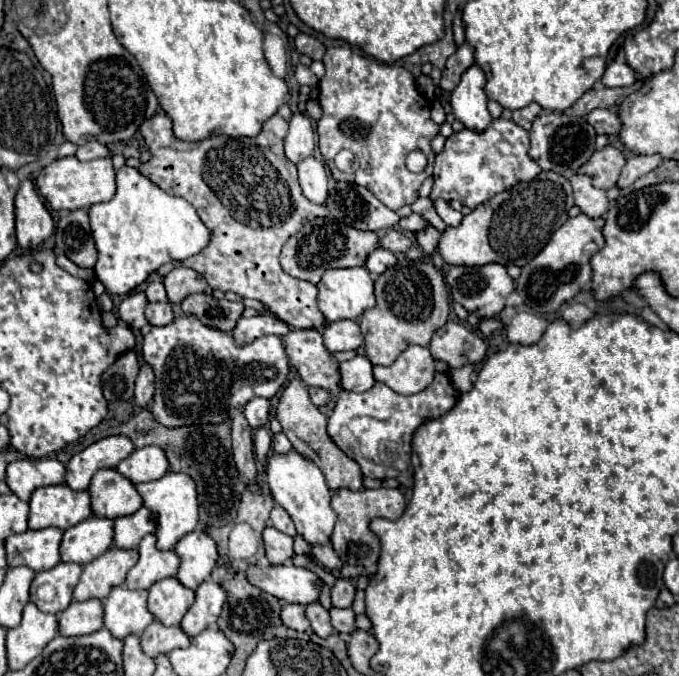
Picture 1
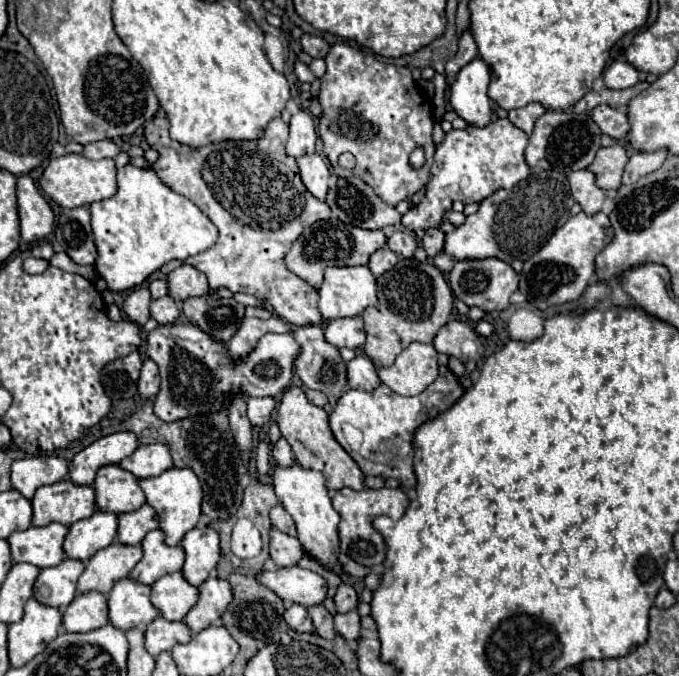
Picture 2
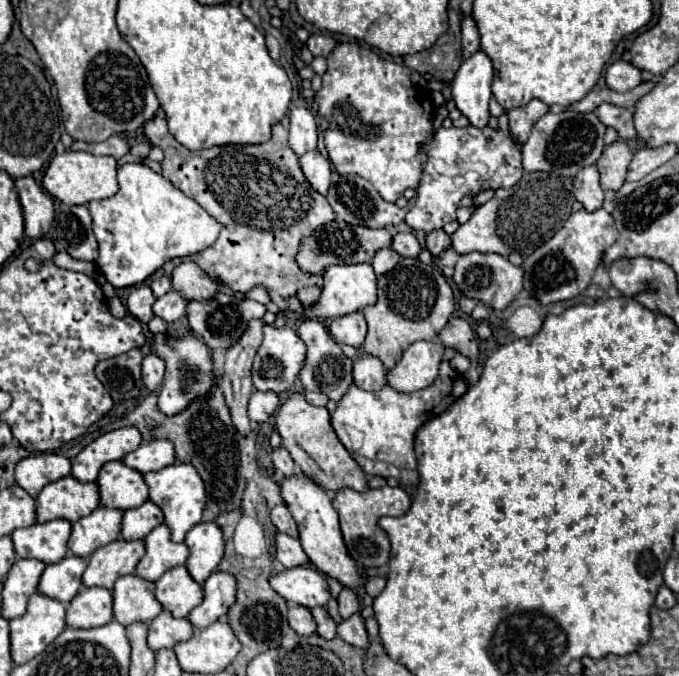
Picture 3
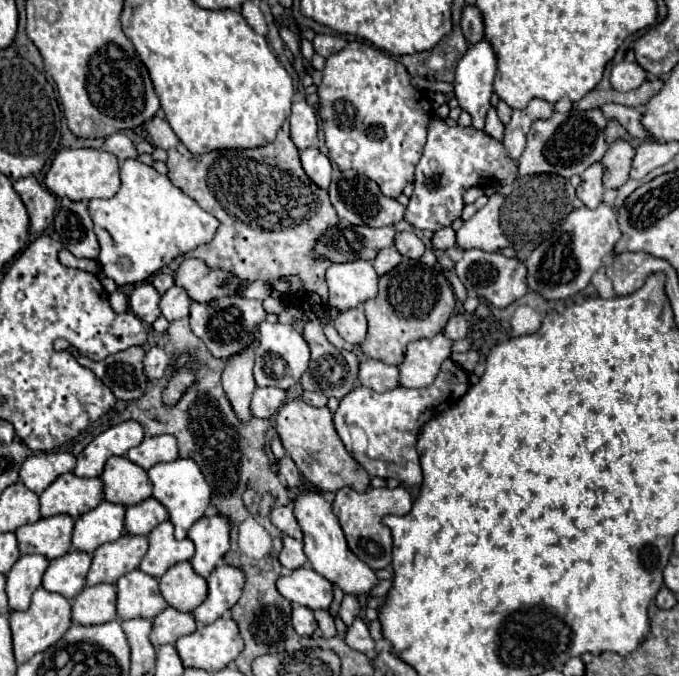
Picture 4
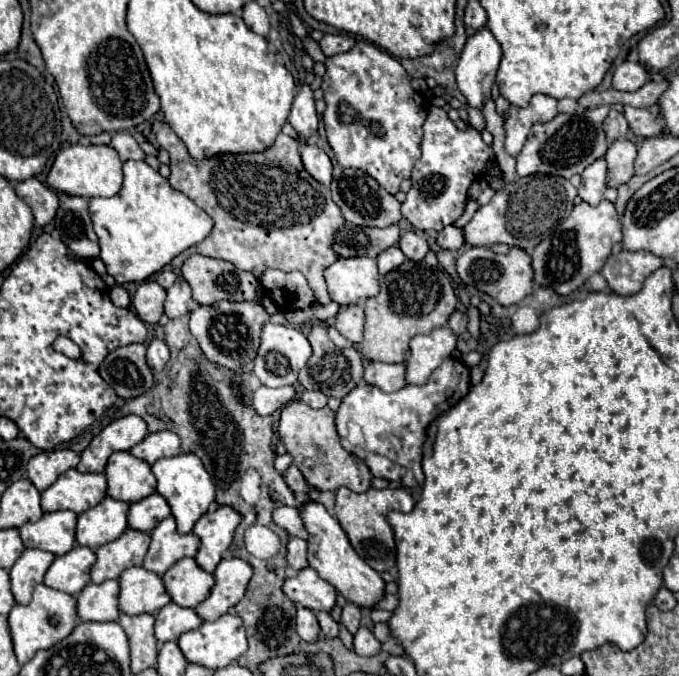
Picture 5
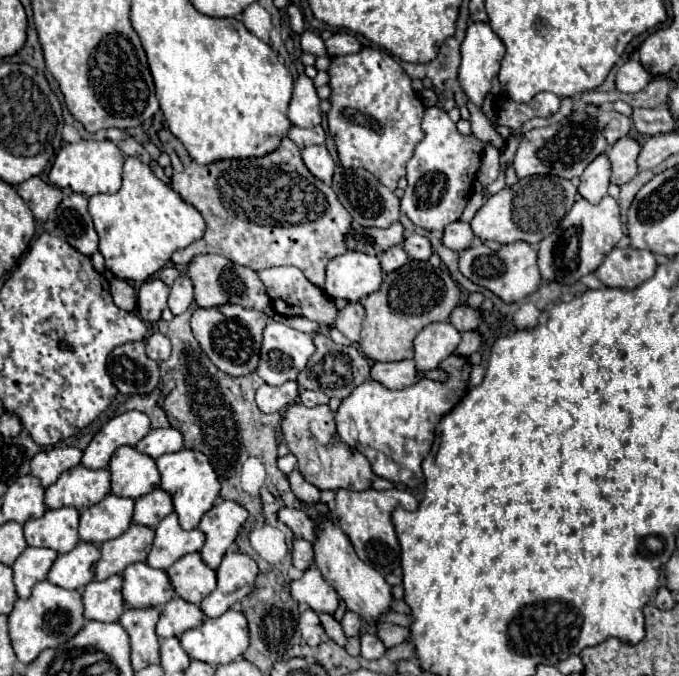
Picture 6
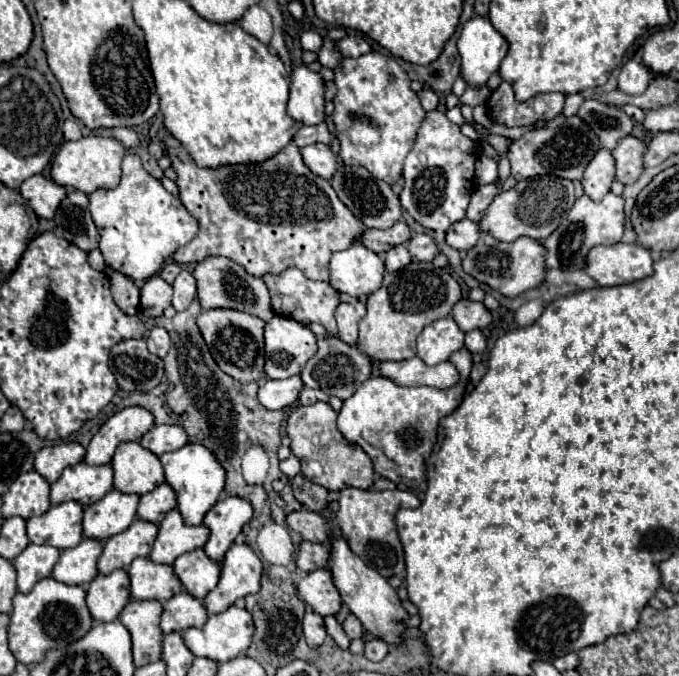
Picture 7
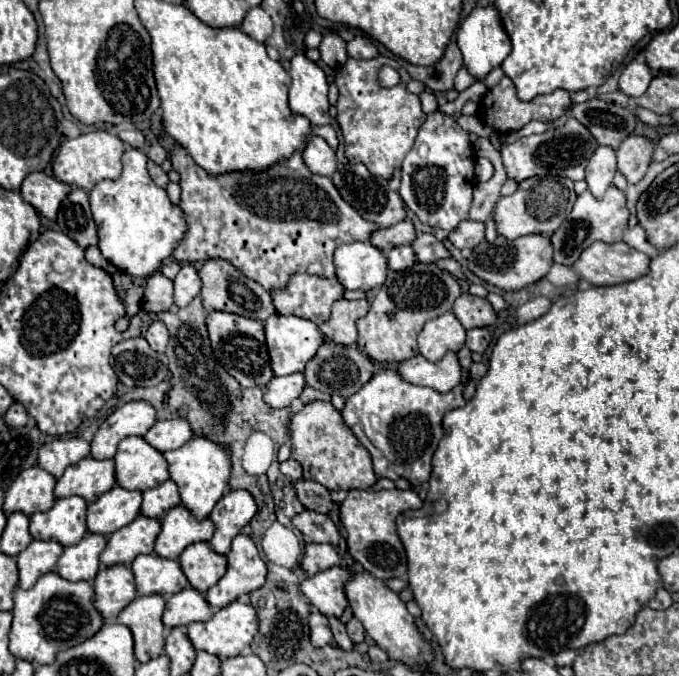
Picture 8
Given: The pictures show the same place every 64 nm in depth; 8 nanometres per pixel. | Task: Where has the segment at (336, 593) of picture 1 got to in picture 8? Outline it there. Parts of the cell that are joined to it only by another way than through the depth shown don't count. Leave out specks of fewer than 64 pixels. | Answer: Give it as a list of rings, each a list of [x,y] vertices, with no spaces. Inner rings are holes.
[[[352,618],[348,624],[346,624],[346,630],[348,630],[348,636],[352,642],[362,642],[364,640],[364,626],[360,624],[360,620]]]

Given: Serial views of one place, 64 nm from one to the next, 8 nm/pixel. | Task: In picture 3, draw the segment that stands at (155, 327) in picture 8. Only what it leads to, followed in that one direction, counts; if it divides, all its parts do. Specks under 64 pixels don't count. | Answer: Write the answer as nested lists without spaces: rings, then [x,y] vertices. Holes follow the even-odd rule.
[[[148,354],[142,362],[142,382],[148,392],[156,392],[164,380],[164,360],[156,354]]]

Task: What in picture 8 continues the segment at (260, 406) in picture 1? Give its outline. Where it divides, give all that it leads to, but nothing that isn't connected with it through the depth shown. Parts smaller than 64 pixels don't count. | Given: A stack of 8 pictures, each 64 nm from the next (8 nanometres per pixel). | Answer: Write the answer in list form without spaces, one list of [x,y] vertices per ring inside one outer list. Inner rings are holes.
[[[296,372],[292,376],[282,376],[282,378],[272,378],[266,386],[264,392],[264,402],[270,408],[284,408],[290,406],[292,400],[296,400],[300,396],[300,392],[304,390],[306,380],[304,380],[304,372]]]

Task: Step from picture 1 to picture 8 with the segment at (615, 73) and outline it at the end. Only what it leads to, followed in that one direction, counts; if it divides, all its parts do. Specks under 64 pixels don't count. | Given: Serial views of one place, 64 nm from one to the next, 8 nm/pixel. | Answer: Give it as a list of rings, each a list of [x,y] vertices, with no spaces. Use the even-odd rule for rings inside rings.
[[[632,60],[620,76],[620,90],[628,96],[642,96],[652,80],[652,72],[644,62]]]

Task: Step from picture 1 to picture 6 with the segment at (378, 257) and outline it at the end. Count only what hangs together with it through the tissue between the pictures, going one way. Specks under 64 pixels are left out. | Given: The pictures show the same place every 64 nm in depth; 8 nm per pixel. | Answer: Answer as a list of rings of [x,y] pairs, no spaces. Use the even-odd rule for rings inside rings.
[[[392,246],[392,248],[388,248],[388,250],[380,256],[382,272],[392,272],[392,270],[404,266],[406,260],[408,260],[408,256],[406,256],[404,248],[402,248],[402,246]]]

